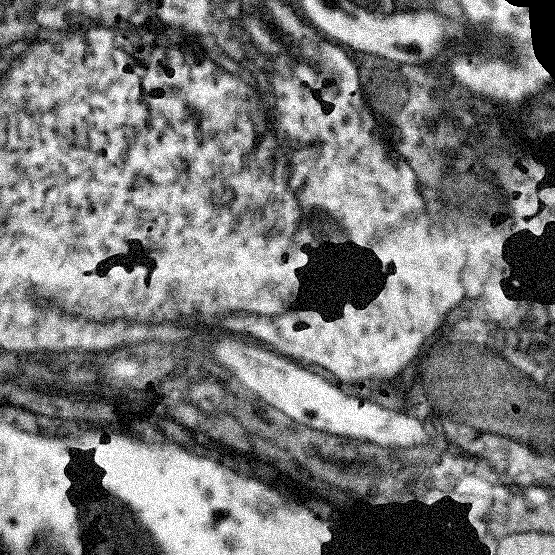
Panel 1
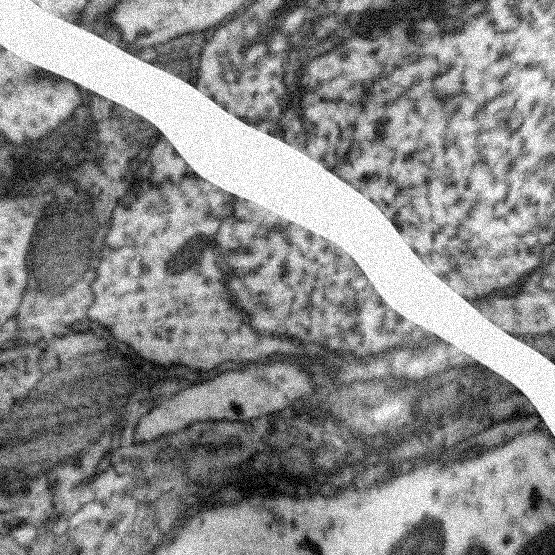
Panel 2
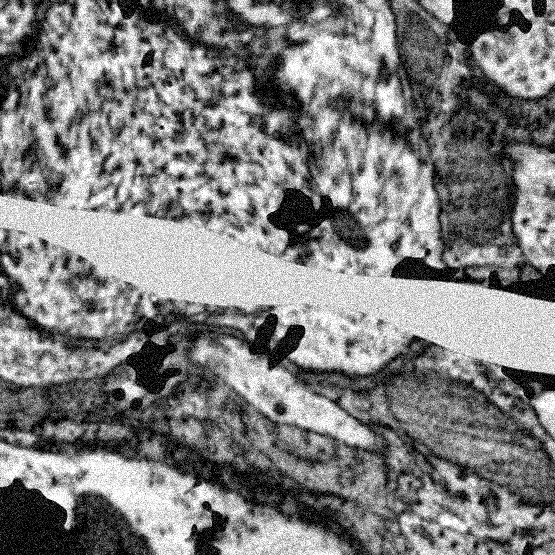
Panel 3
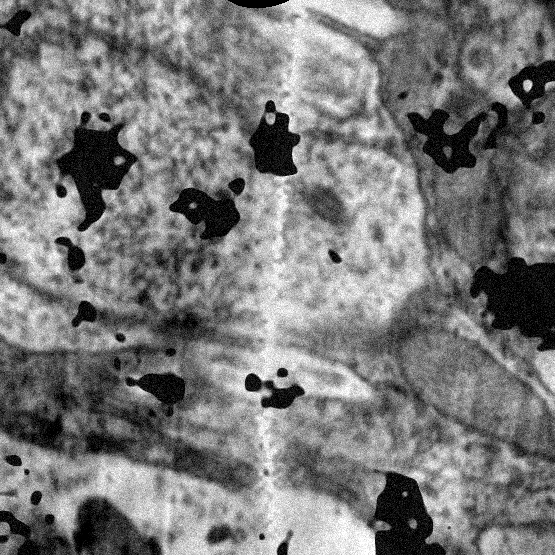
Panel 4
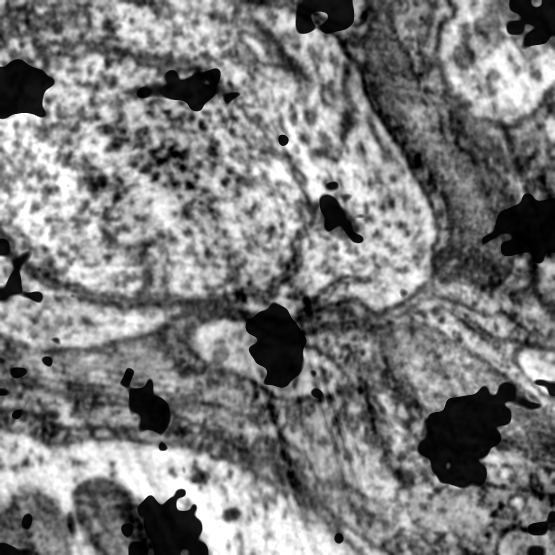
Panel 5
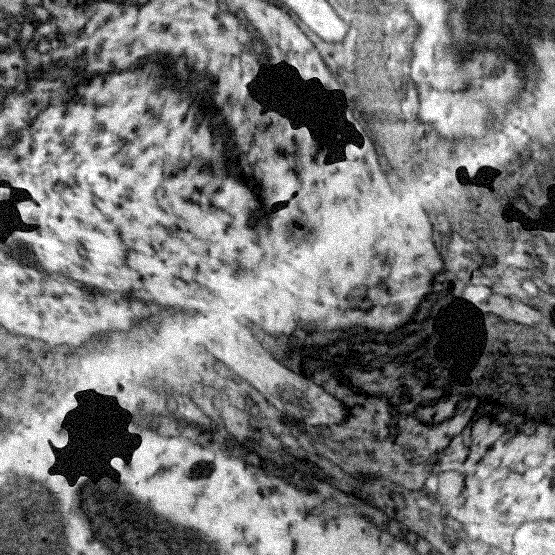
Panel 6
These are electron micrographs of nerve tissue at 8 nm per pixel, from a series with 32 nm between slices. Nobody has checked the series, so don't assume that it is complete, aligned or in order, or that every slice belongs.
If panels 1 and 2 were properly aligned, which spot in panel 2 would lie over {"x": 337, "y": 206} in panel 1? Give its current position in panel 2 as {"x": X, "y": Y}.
{"x": 175, "y": 241}

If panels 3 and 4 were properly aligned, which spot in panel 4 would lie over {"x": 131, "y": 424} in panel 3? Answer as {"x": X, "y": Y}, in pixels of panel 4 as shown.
{"x": 138, "y": 423}

